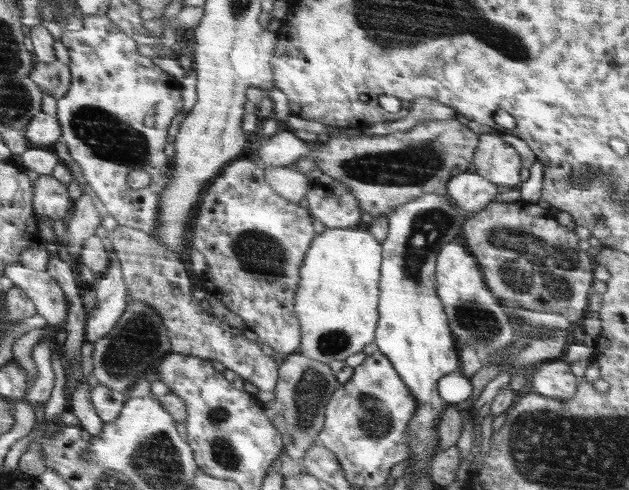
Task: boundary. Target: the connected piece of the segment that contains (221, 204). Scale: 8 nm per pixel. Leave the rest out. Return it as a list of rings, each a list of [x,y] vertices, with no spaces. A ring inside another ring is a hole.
[[[243,158],[225,168],[209,189],[193,214],[191,243],[193,250],[205,256],[208,268],[202,275],[203,293],[215,296],[231,312],[235,312],[258,335],[259,342],[267,351],[286,358],[297,352],[301,344],[301,324],[296,314],[297,285],[301,280],[303,258],[307,256],[312,241],[313,218],[307,209],[297,202],[279,196],[266,182],[265,170],[257,167],[251,159]]]

